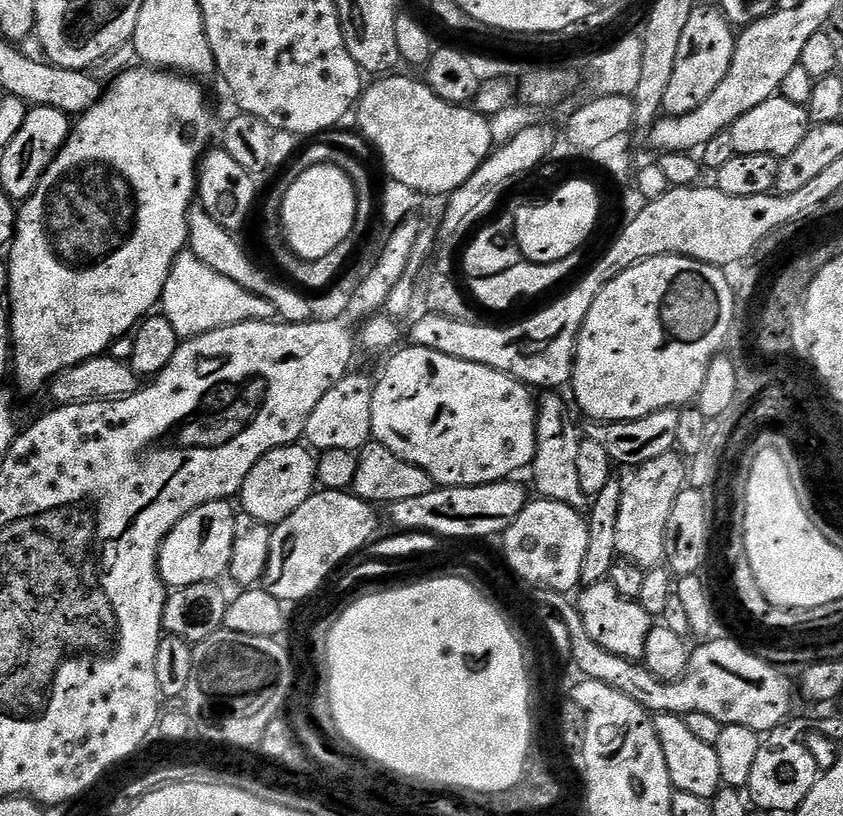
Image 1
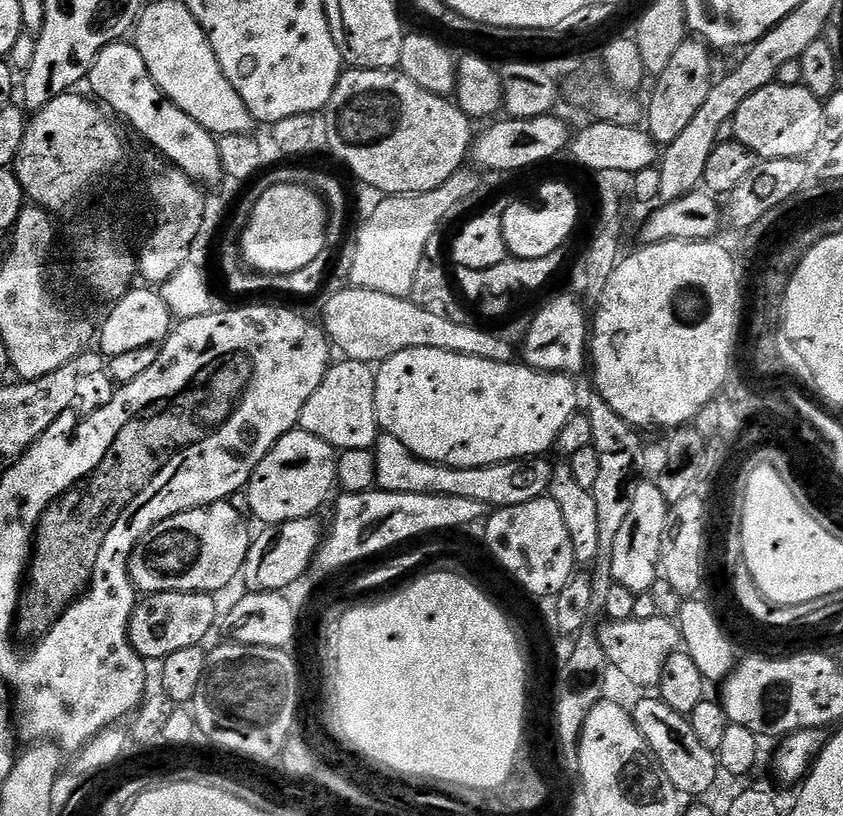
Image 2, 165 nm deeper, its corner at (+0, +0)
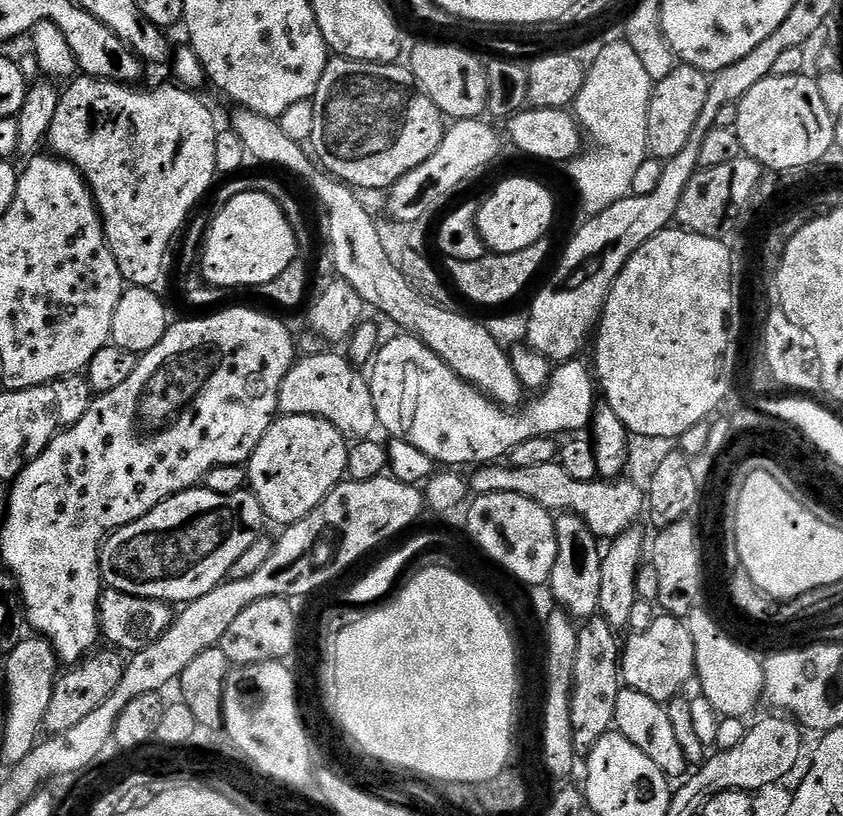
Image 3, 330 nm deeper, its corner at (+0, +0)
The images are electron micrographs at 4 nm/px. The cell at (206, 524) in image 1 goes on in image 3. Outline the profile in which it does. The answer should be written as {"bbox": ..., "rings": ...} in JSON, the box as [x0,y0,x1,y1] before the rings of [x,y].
{"bbox":[100,486,266,606],"rings":[[[197,486],[166,498],[142,518],[113,532],[100,546],[100,578],[107,587],[142,598],[164,600],[173,606],[183,606],[210,594],[229,579],[234,562],[265,535],[266,517],[258,498],[251,490],[220,494]]]}

